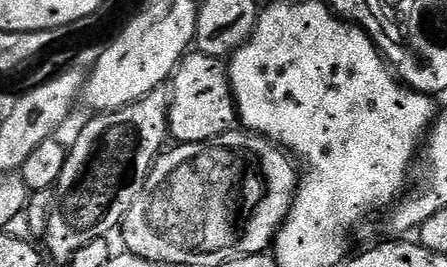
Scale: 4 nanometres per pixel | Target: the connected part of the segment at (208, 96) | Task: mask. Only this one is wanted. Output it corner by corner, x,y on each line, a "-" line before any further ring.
187,52
182,61
174,67
174,73
169,79
168,103
170,111
166,117
168,134
175,143
207,142
217,136
225,134
236,122
236,107
234,95
231,94
227,79
224,77
224,66
217,57
210,57
201,52

